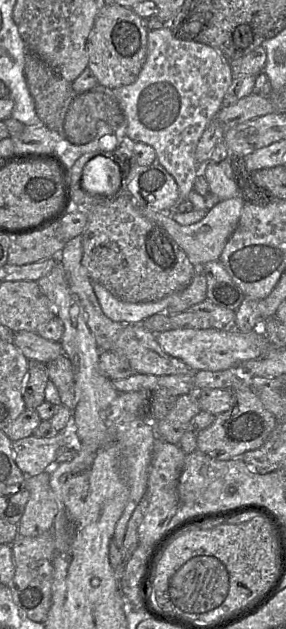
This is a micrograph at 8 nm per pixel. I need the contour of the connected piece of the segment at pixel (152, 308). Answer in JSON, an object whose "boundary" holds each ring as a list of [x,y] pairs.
{"boundary":[[[93,282],[93,289],[104,314],[113,322],[126,325],[143,324],[152,316],[165,313],[177,295],[173,293],[154,302],[129,303],[117,299],[99,283]]]}

